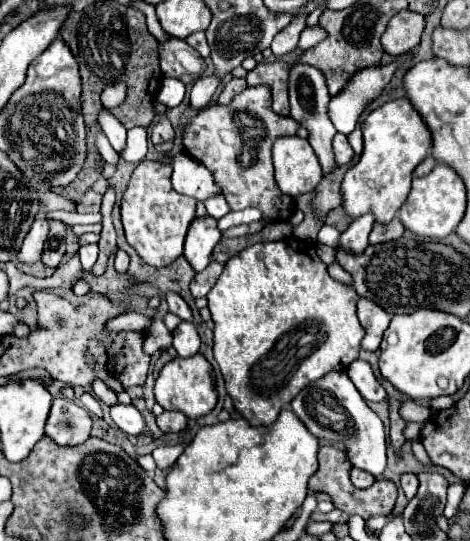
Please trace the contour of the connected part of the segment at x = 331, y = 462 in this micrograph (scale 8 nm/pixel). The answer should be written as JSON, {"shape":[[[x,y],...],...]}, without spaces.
{"shape":[[[322,445],[318,451],[318,471],[312,475],[308,487],[310,487],[310,491],[322,491],[322,493],[330,495],[334,509],[340,509],[348,515],[360,515],[362,519],[370,519],[377,515],[389,514],[395,505],[398,494],[394,483],[385,478],[382,481],[376,481],[368,489],[358,489],[350,481],[350,469],[352,469],[352,463],[348,461],[346,451],[340,451],[330,445]]]}

